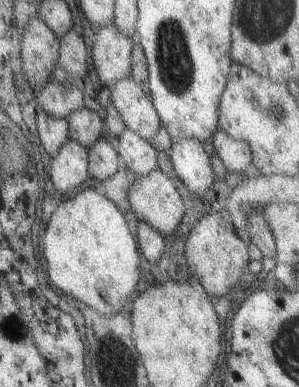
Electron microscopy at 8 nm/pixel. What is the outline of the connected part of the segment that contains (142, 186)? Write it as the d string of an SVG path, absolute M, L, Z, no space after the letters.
M158 168L147 175L136 176L127 190L127 199L135 219L146 223L162 237L170 236L181 224L185 206L176 189L176 181Z

